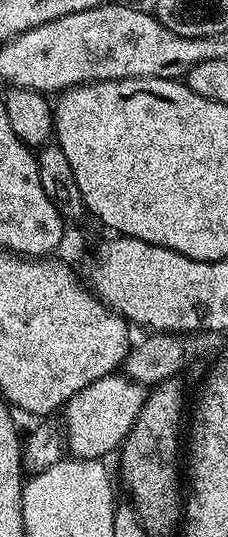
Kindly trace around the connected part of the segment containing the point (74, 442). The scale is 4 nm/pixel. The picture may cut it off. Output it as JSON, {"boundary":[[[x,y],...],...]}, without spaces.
{"boundary":[[[114,372],[106,378],[87,384],[78,394],[71,396],[63,407],[63,438],[68,453],[75,458],[98,460],[104,459],[104,454],[109,454],[112,450],[114,453],[131,432],[145,403],[146,393],[147,387],[143,384]]]}

